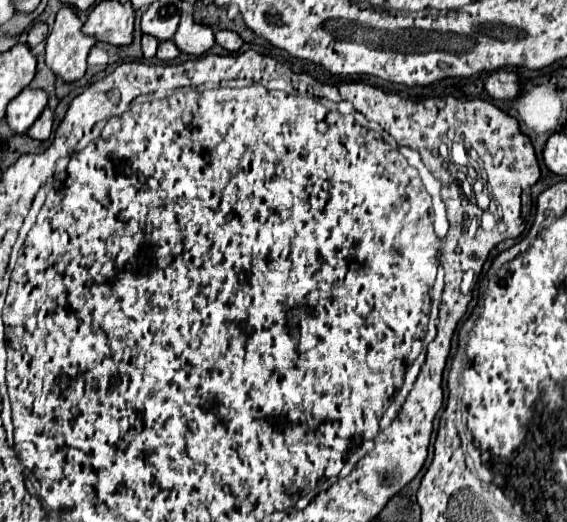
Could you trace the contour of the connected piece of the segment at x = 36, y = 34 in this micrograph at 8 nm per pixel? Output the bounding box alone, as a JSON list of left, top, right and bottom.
[26,22,48,48]

